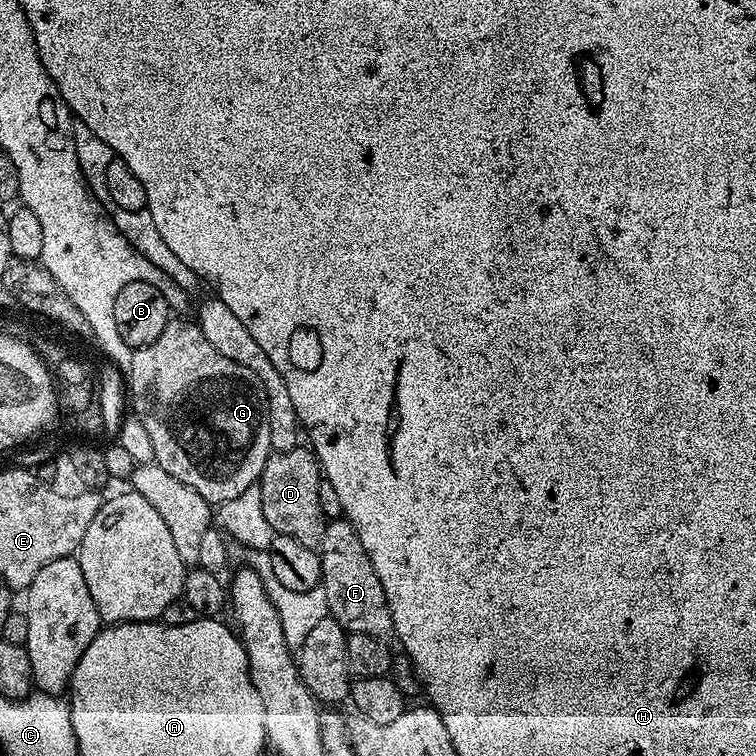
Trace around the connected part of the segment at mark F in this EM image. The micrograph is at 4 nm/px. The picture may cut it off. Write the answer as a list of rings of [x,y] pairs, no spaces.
[[[343,518],[327,521],[318,551],[320,584],[326,592],[328,615],[336,619],[349,633],[361,632],[387,641],[393,631],[386,590],[382,590],[382,582],[378,574],[374,574],[370,554],[366,554],[366,546],[362,546],[362,538],[358,538],[352,523]]]

